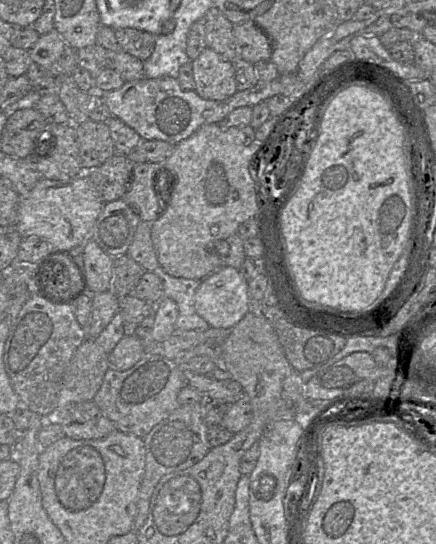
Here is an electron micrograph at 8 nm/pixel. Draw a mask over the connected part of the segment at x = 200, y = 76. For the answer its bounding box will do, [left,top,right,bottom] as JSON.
[191,47,237,100]

